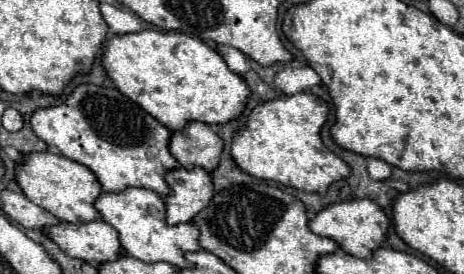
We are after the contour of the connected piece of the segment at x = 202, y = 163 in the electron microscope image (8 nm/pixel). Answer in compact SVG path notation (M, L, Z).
M191 121L181 131L171 131L169 151L185 169L203 167L213 171L219 163L223 141L205 123Z

